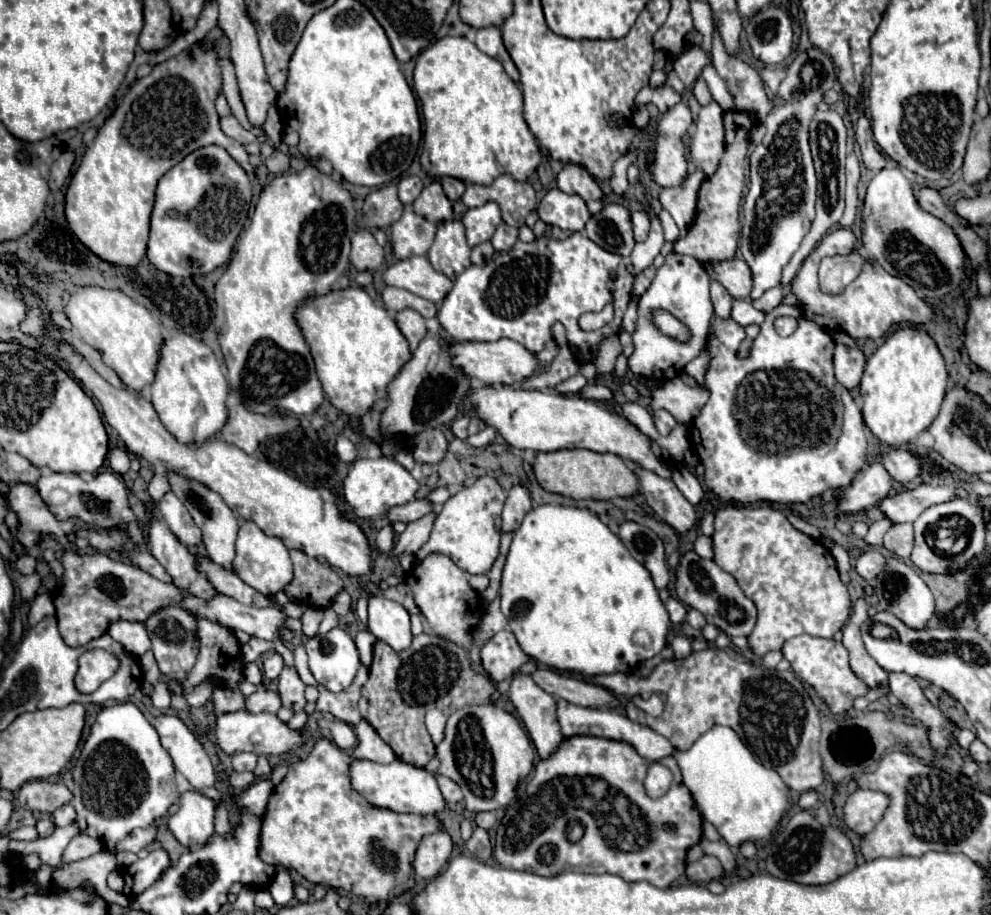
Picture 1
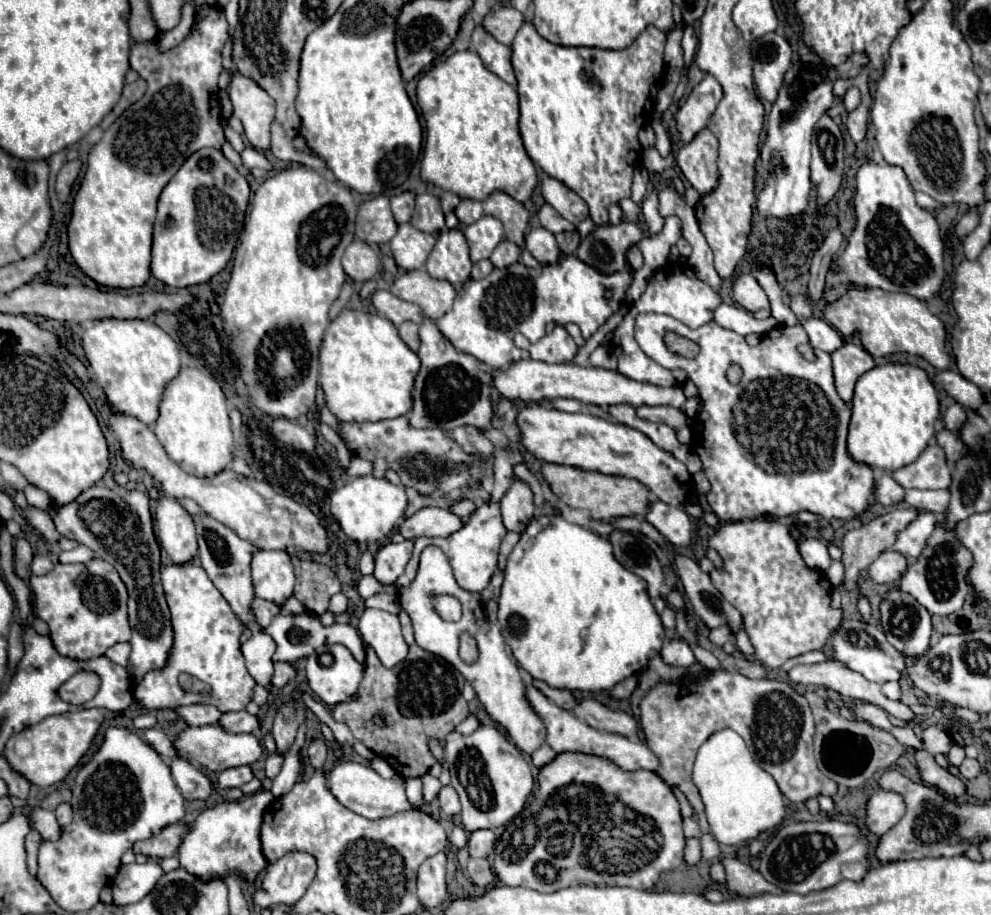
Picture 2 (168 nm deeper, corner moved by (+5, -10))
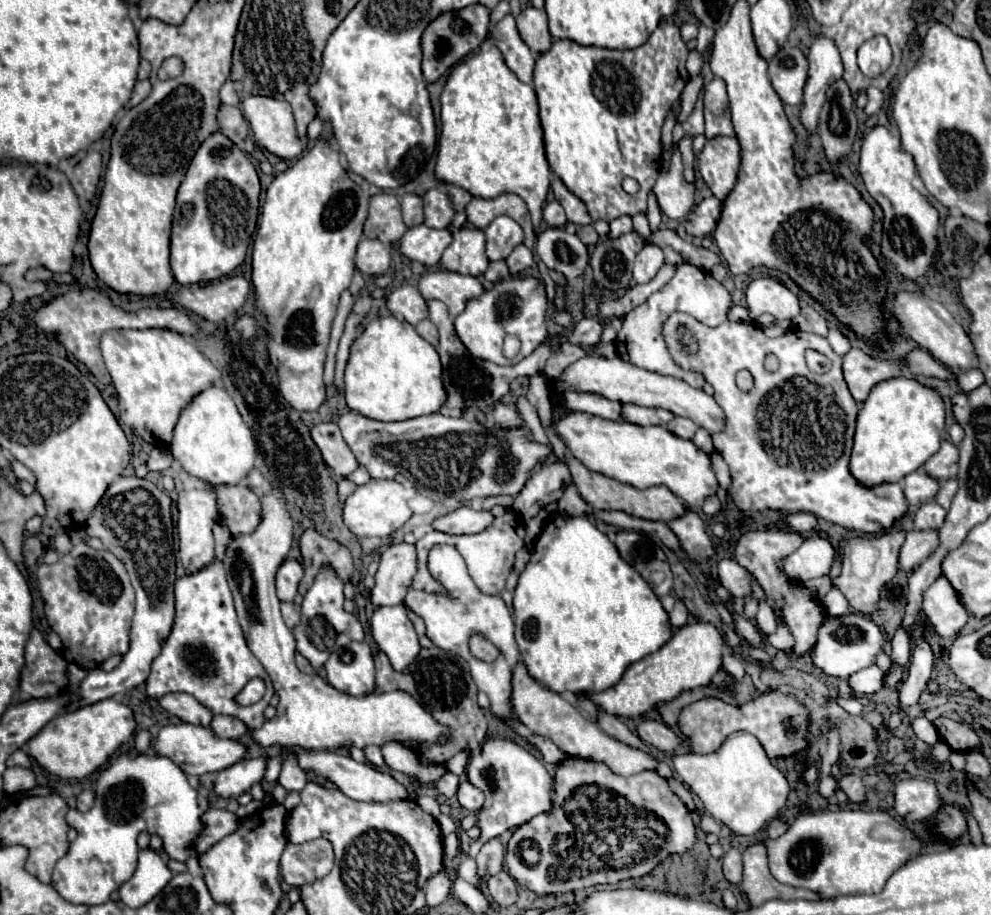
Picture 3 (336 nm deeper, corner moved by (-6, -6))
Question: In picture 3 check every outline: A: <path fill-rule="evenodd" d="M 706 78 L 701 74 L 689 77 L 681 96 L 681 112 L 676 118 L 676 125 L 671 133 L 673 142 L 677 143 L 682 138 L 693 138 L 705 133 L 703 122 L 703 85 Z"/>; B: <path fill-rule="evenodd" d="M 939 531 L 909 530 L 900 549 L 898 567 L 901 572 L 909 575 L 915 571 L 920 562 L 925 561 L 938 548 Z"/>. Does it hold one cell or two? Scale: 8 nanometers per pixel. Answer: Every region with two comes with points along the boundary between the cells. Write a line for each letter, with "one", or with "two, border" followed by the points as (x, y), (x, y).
A: two, border (701, 92), (697, 95), (695, 106), (686, 120), (677, 123)
B: one

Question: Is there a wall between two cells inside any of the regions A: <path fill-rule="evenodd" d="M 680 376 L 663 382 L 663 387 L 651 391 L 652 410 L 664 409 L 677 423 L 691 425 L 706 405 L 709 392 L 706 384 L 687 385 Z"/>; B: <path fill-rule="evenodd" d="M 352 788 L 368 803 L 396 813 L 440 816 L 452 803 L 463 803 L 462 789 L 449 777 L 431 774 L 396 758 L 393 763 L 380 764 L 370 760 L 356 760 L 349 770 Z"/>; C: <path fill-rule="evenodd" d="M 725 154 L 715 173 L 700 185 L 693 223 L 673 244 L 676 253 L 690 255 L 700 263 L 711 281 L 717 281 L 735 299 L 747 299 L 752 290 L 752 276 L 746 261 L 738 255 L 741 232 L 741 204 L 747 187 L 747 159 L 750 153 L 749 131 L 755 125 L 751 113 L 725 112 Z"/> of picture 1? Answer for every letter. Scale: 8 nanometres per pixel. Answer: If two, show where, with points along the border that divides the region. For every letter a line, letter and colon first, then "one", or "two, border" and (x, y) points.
A: one
B: two, border (435, 774), (434, 777), (439, 791), (449, 805)
C: two, border (737, 255), (721, 261), (709, 261), (704, 264)

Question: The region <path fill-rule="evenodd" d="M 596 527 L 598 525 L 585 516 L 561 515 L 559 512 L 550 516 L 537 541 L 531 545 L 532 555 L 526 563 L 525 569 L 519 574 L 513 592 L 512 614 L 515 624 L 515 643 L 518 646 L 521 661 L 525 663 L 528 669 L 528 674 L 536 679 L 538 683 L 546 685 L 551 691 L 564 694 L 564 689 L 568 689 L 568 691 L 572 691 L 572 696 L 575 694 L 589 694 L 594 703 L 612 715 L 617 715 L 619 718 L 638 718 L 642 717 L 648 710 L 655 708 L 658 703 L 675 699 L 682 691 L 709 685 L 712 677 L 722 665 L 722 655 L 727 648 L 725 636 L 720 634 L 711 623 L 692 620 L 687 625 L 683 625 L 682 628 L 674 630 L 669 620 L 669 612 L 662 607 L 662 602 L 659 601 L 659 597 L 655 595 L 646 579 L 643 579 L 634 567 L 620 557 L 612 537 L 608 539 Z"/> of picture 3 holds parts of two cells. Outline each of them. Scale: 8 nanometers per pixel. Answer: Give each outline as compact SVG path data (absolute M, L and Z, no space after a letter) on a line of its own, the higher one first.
M559 512L551 515L546 525L544 525L544 529L540 532L537 541L531 545L532 555L528 563L526 563L525 569L519 574L516 588L513 592L512 614L515 624L514 635L515 643L517 643L521 655L521 661L525 663L528 674L531 677L536 679L538 683L546 685L551 691L559 694L564 694L564 689L572 691L572 696L575 694L595 694L614 687L616 683L620 682L628 666L632 665L632 663L637 663L646 655L658 651L672 638L675 631L669 620L669 612L665 611L664 607L662 607L662 602L659 601L659 597L655 595L646 579L643 579L642 575L635 571L634 567L620 557L612 537L608 539L596 527L598 525L585 516L561 515Z
M690 620L687 625L676 629L672 638L658 651L628 666L614 687L601 693L589 694L590 699L602 710L619 718L642 717L658 703L675 699L682 691L709 685L714 674L721 668L726 648L725 636L711 623Z

